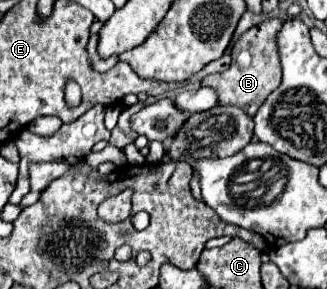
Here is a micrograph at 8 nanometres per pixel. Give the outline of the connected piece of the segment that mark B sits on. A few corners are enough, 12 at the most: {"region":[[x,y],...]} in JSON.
{"region":[[268,19],[232,45],[232,63],[202,79],[220,105],[254,117],[282,81]]}

